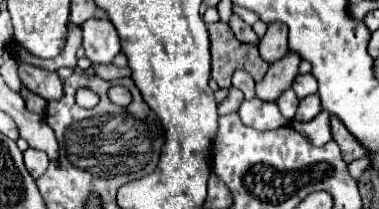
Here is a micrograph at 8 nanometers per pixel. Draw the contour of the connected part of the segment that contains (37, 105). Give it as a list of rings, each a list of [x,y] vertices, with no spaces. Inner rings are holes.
[[[21,87],[19,93],[23,95],[23,99],[25,99],[29,111],[33,111],[33,113],[37,113],[37,115],[43,115],[43,113],[45,113],[45,105],[47,105],[47,101],[43,101],[39,95],[31,93],[27,87]]]

